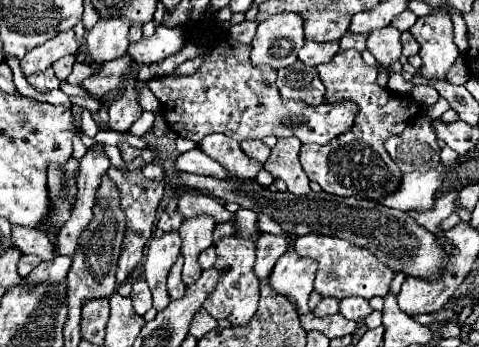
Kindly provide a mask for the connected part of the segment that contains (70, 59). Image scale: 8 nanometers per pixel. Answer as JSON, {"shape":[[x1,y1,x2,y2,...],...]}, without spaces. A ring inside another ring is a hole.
{"shape":[[73,55,61,57,59,61,55,61,55,63,53,63,53,67,55,67,55,73,57,73,57,79,59,79,59,81,65,81,65,79,69,77,73,63,75,63,75,57,73,57]]}

